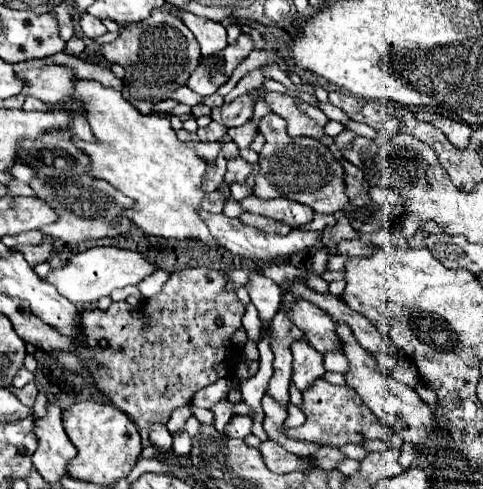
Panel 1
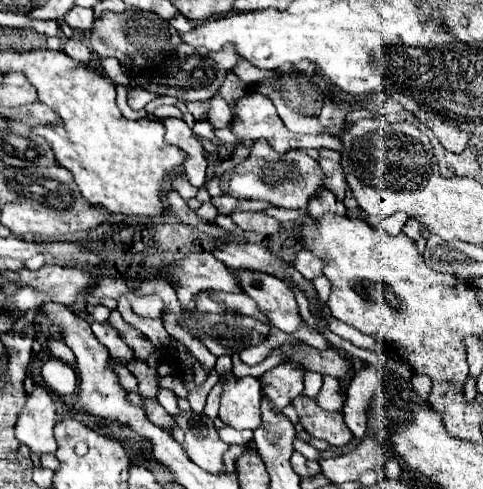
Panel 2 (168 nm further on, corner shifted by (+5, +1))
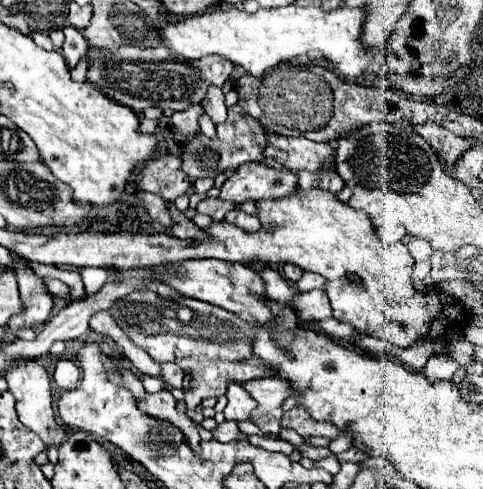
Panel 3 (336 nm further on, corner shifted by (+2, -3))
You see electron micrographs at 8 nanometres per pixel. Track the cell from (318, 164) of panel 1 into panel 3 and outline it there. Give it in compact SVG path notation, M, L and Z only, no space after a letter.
M257 162L239 166L239 170L225 180L219 198L241 204L245 200L263 200L263 198L281 198L289 196L297 188L297 176L289 170L273 170Z

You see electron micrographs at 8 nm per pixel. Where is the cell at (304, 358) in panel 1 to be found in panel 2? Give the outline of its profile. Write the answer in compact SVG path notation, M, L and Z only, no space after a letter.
M282 362L276 368L268 370L262 378L260 378L266 396L272 400L274 408L278 408L278 412L290 404L296 396L302 394L304 390L304 370L294 364L294 362Z

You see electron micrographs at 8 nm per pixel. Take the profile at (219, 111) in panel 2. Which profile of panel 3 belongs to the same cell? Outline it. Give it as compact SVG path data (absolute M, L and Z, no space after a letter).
M209 86L205 98L201 100L201 106L211 116L211 120L215 124L225 122L225 118L227 118L227 106L225 106L225 98L223 98L223 90L219 86Z

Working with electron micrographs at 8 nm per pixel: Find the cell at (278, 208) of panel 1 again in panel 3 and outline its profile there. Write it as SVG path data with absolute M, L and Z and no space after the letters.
M203 198L203 200L197 204L197 212L211 216L215 222L221 222L221 220L225 218L225 214L227 214L229 210L233 210L233 208L235 208L235 204L223 202L223 200L219 200L219 198Z

